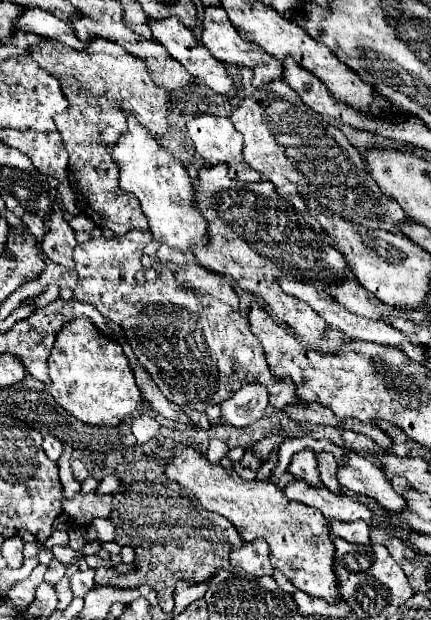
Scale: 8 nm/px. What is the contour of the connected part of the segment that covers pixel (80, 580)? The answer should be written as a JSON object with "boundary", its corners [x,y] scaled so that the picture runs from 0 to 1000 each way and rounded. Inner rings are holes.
{"boundary":[[[209,916],[209,919],[200,919],[200,923],[172,923],[172,926],[162,929],[162,945],[167,945],[172,961],[195,965],[195,958],[218,948],[218,919]]]}

